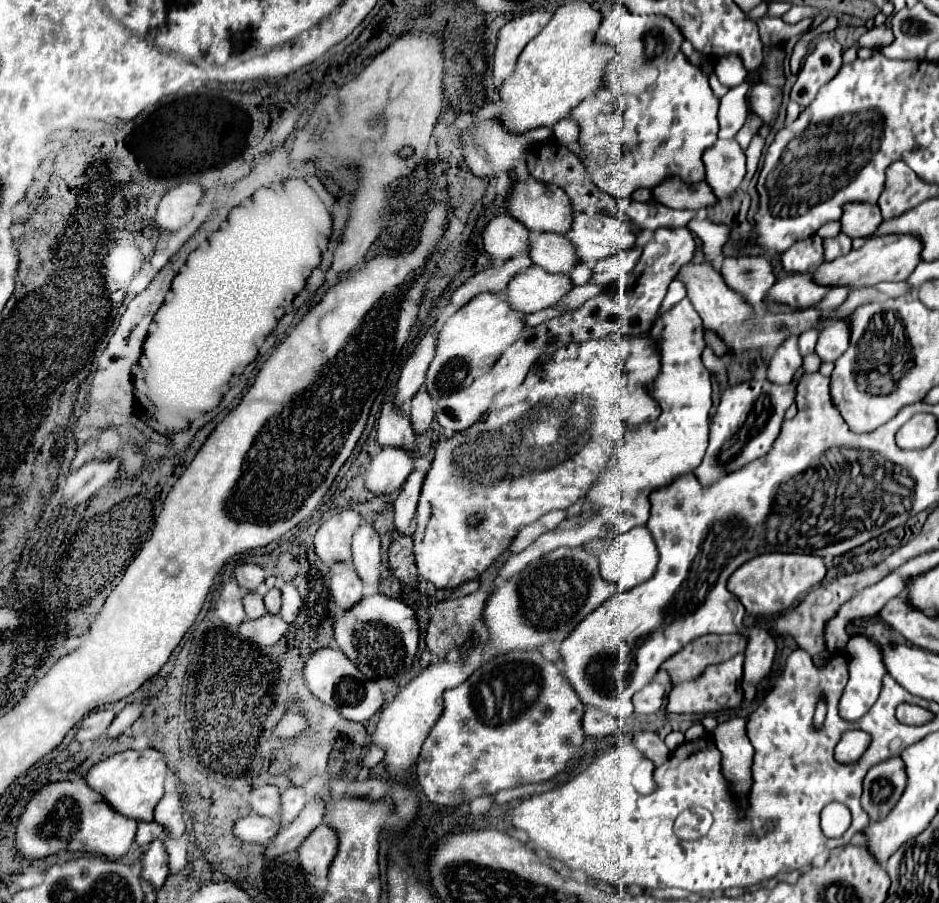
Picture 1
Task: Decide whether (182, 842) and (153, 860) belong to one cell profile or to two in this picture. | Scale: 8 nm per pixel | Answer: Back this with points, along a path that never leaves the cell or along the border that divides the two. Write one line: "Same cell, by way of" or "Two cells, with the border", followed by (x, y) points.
Two cells, with the border (162, 838), (164, 845), (168, 850), (170, 875)

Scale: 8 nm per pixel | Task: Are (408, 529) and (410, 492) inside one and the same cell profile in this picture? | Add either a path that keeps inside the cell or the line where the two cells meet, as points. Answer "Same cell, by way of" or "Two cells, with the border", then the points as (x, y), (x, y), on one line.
Same cell, by way of (405, 529)

